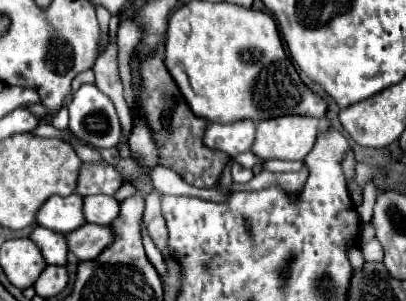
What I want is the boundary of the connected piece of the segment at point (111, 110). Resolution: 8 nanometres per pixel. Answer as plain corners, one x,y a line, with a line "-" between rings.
95,85
75,91
69,109
69,129
91,147
115,147
121,137
115,105

